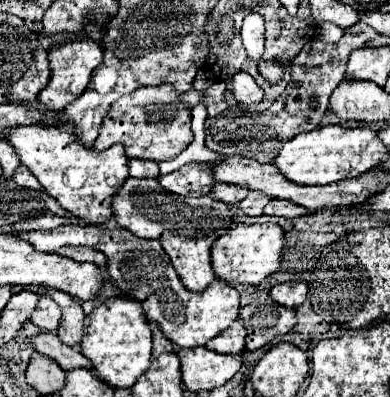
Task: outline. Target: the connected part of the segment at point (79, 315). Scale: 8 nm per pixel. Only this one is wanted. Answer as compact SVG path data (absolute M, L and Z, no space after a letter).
M50 289L50 297L62 309L62 321L58 327L58 337L70 347L78 345L82 335L84 335L84 311L82 311L80 303L74 297L70 297L68 293L58 291L58 289Z

